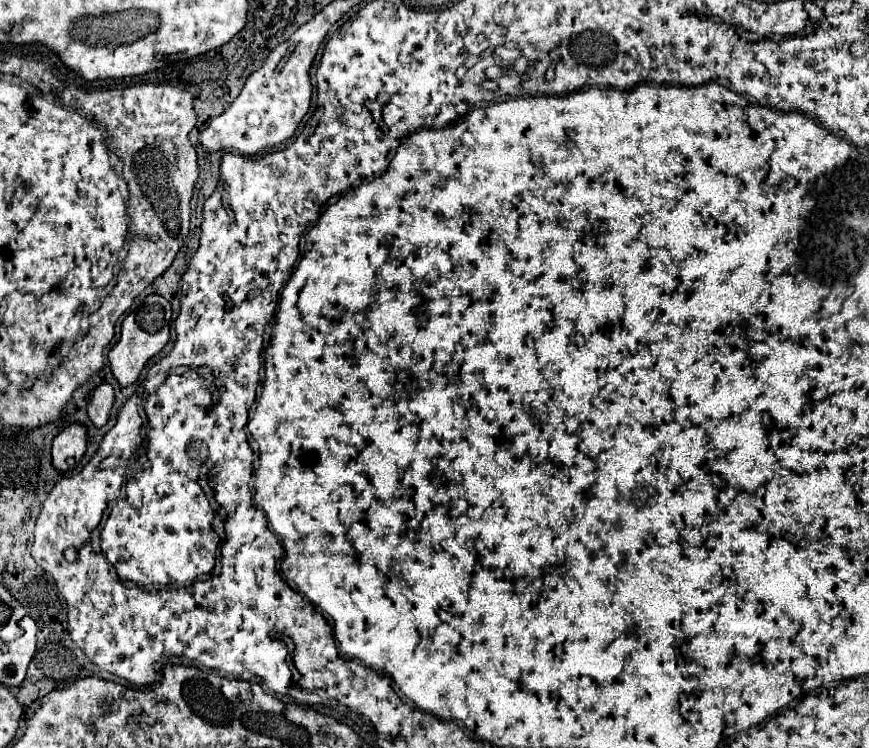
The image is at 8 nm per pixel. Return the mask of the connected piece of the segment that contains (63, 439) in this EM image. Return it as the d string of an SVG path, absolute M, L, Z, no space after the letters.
M73 423L65 427L53 439L53 467L59 471L73 469L87 447L87 429L81 423Z

